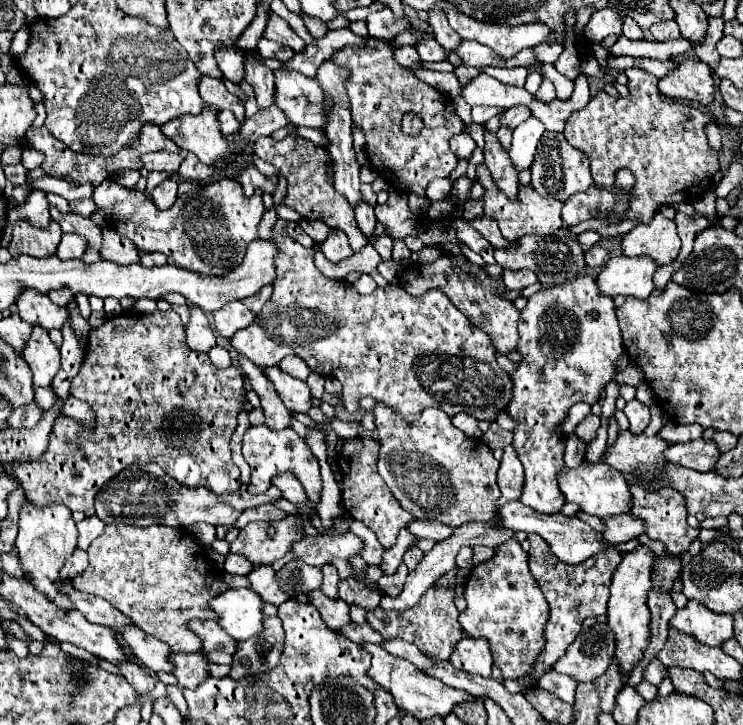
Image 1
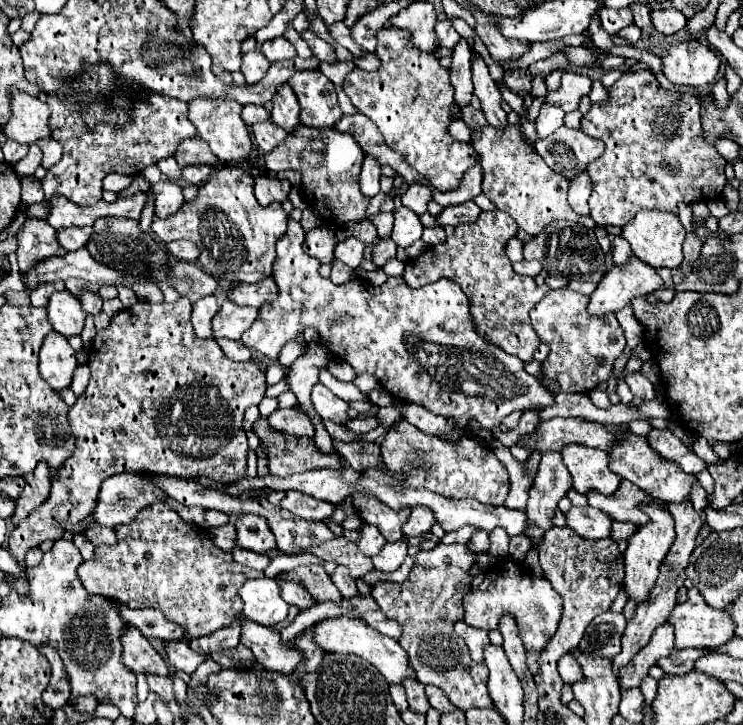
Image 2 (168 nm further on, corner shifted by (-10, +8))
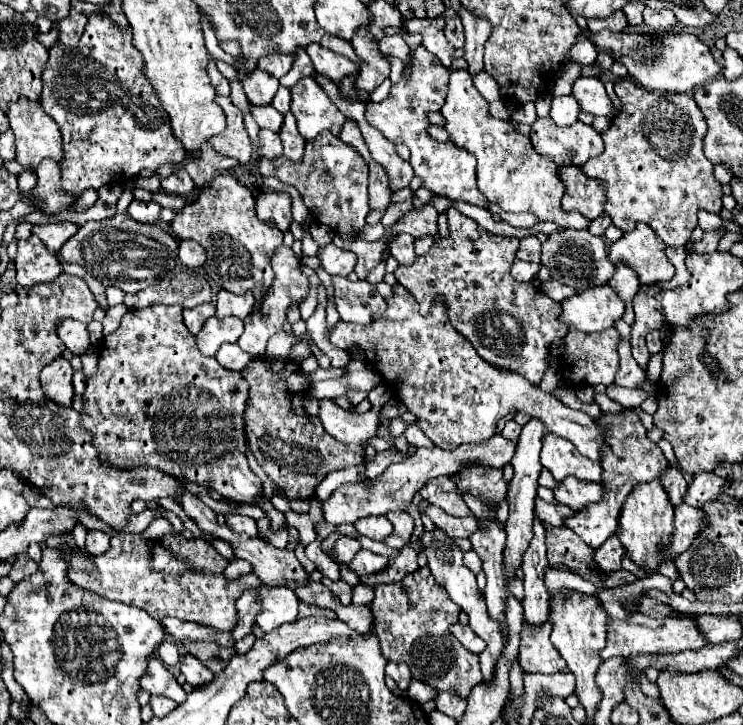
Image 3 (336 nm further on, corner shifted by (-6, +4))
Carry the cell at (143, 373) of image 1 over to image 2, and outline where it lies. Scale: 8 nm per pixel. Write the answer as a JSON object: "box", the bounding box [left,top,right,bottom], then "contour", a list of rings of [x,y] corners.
{"box":[8,297,266,565],"contour":[[[184,297],[176,303],[140,301],[130,309],[116,313],[110,327],[96,333],[90,351],[90,383],[68,413],[76,437],[76,451],[66,459],[62,471],[58,471],[58,479],[52,479],[50,497],[12,529],[8,549],[18,565],[24,563],[26,551],[38,547],[44,539],[60,539],[64,531],[58,529],[56,523],[76,523],[88,517],[96,507],[100,483],[116,473],[152,471],[186,479],[206,477],[220,485],[232,485],[246,477],[248,439],[242,427],[244,411],[262,401],[266,391],[264,373],[252,361],[230,361],[214,339],[198,339],[192,331],[190,311],[192,303]]]}

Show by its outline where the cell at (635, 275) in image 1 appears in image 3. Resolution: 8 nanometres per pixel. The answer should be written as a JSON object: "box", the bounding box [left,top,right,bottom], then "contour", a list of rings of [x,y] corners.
{"box":[560,285,626,333],"contour":[[[602,285],[562,301],[560,321],[592,333],[612,327],[622,317],[624,309],[626,303],[618,297],[618,293],[610,285]]]}

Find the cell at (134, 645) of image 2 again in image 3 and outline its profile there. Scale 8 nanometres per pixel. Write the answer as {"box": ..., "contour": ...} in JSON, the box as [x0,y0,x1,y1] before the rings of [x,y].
{"box":[140,657,186,703],"contour":[[[156,657],[148,659],[146,675],[142,675],[142,679],[140,679],[140,687],[152,695],[170,697],[176,703],[182,703],[186,699],[186,693],[178,685],[176,677],[170,673],[170,669],[164,669],[162,661]]]}

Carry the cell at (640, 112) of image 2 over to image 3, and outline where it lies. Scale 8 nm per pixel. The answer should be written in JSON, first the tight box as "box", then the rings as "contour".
{"box":[582,77,722,247],"contour":[[[624,77],[614,83],[614,93],[622,103],[620,113],[612,119],[608,131],[602,133],[604,151],[596,157],[596,161],[586,161],[582,171],[590,179],[600,179],[606,185],[606,203],[604,215],[612,219],[612,223],[630,231],[636,223],[648,223],[658,237],[672,247],[680,247],[688,241],[696,227],[698,209],[708,209],[712,213],[720,213],[722,209],[722,185],[714,179],[714,165],[702,153],[702,139],[706,135],[706,121],[690,95],[684,93],[654,93],[636,85],[632,79]]]}

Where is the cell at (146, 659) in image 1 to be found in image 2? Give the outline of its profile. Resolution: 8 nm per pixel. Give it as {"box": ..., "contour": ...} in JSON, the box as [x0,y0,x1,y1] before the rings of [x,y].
{"box":[164,641,208,675],"contour":[[[164,641],[164,647],[166,647],[166,653],[168,653],[168,659],[170,663],[178,669],[178,671],[184,671],[188,675],[192,675],[200,663],[204,663],[208,659],[208,655],[204,653],[196,653],[188,647],[188,643],[174,643],[174,641]]]}

